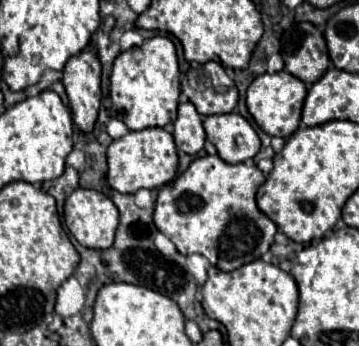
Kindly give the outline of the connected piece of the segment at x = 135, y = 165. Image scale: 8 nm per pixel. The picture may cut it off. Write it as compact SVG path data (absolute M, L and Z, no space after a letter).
M162 127L130 131L108 147L108 185L120 193L136 193L138 189L158 189L170 183L178 171L178 153L174 137Z

